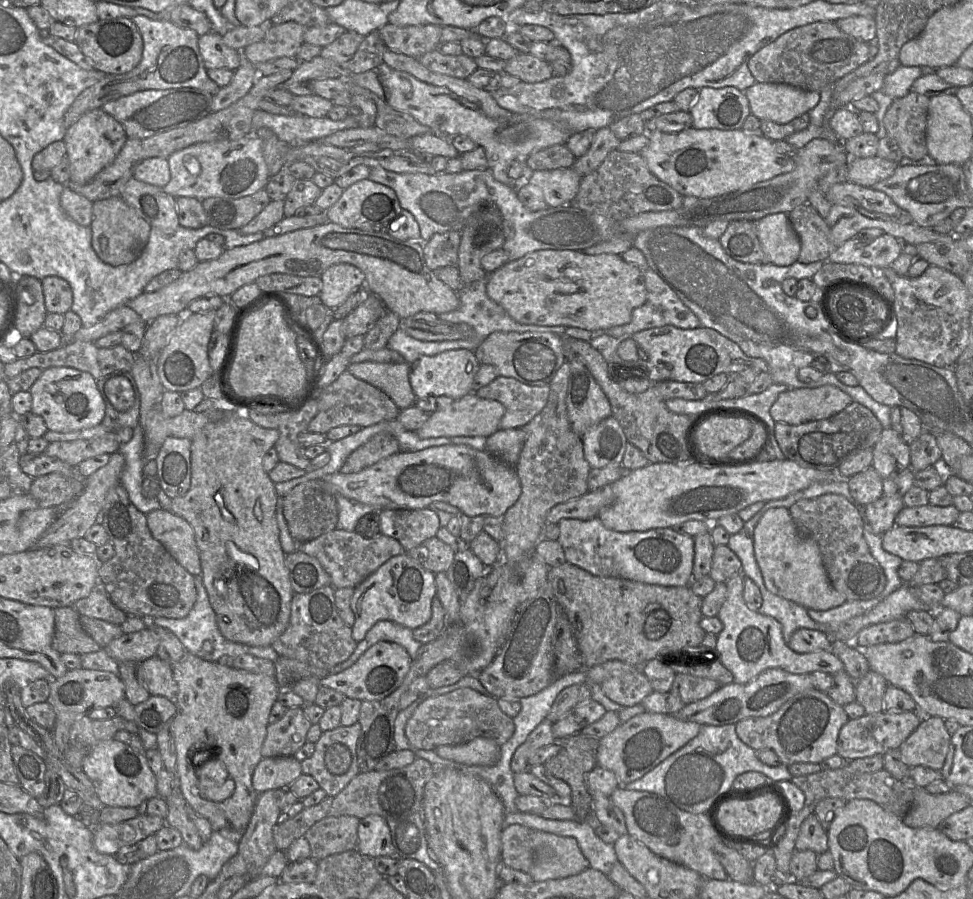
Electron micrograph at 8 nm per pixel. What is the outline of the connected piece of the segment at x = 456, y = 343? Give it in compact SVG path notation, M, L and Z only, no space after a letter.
M398 328L389 338L386 347L398 352L404 361L414 364L421 356L433 356L447 350L475 350L475 337L468 340L421 341Z

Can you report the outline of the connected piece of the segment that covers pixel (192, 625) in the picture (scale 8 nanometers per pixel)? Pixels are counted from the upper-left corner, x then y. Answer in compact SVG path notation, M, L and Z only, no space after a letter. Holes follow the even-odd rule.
M200 575L194 577L194 584L197 593L196 601L190 613L185 618L182 619L170 619L165 617L148 618L147 621L150 623L150 625L156 625L170 631L178 638L178 640L182 643L187 652L206 661L217 662L222 656L235 657L241 654L250 654L258 658L269 660L273 663L277 660L279 655L273 648L271 648L271 646L266 647L250 646L246 644L231 642L225 639L218 629L216 614L209 602L209 598ZM206 641L210 641L213 644L214 649L211 653L204 652L202 648L204 642Z

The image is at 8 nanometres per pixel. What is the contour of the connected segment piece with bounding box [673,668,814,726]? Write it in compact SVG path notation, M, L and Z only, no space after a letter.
M769 668L746 684L732 682L721 685L708 697L685 705L673 716L679 720L696 722L700 725L735 725L745 718L769 716L796 694L811 689L814 688L810 674L792 674L780 668Z

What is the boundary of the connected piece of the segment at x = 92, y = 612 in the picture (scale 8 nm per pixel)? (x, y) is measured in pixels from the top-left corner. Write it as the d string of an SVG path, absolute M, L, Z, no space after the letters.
M99 583L91 593L72 606L80 615L121 625L128 615L119 609L110 599L106 589Z

